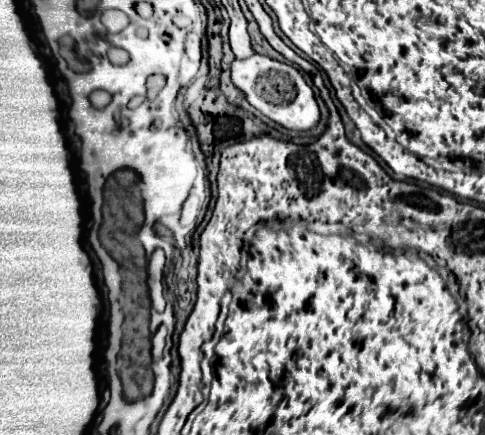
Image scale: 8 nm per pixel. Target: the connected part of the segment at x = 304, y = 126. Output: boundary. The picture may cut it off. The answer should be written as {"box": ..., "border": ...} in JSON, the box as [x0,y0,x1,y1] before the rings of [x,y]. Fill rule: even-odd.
{"box":[230,54,320,130],"border":[[[252,54],[250,58],[234,60],[230,64],[230,76],[232,84],[244,94],[244,98],[272,122],[288,130],[310,130],[318,124],[320,110],[314,100],[314,92],[294,66],[262,54]]]}

